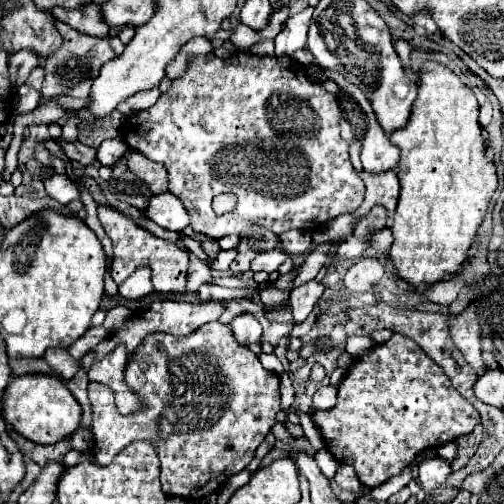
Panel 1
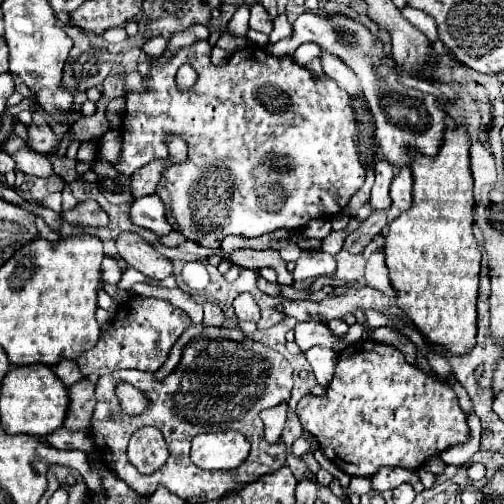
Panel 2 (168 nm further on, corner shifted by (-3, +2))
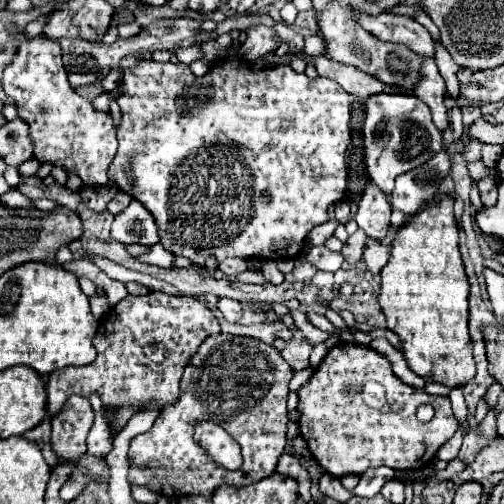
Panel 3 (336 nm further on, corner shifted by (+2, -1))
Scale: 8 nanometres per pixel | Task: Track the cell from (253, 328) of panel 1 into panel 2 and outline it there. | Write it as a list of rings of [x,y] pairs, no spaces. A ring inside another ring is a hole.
[[[239,294],[233,302],[233,310],[241,322],[255,322],[257,324],[261,318],[259,306],[255,304],[251,294]]]

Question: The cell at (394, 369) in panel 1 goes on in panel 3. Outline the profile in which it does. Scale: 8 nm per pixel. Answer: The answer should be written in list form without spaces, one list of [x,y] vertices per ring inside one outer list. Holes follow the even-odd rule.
[[[340,343],[332,347],[310,381],[298,389],[300,397],[300,435],[306,439],[318,465],[334,477],[362,475],[370,467],[386,465],[398,471],[420,471],[430,465],[436,451],[454,435],[458,421],[454,419],[448,397],[432,397],[422,389],[414,389],[402,383],[390,367],[390,361],[368,345]],[[422,403],[434,405],[434,417],[428,423],[416,419],[416,407]]]

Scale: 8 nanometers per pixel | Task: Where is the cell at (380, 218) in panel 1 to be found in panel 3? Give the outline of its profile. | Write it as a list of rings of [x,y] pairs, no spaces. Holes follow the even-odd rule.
[[[358,229],[354,235],[350,235],[350,239],[342,247],[342,255],[344,255],[346,263],[350,263],[354,267],[362,259],[362,251],[364,251],[366,241],[368,241],[368,237],[364,235],[362,229]]]

